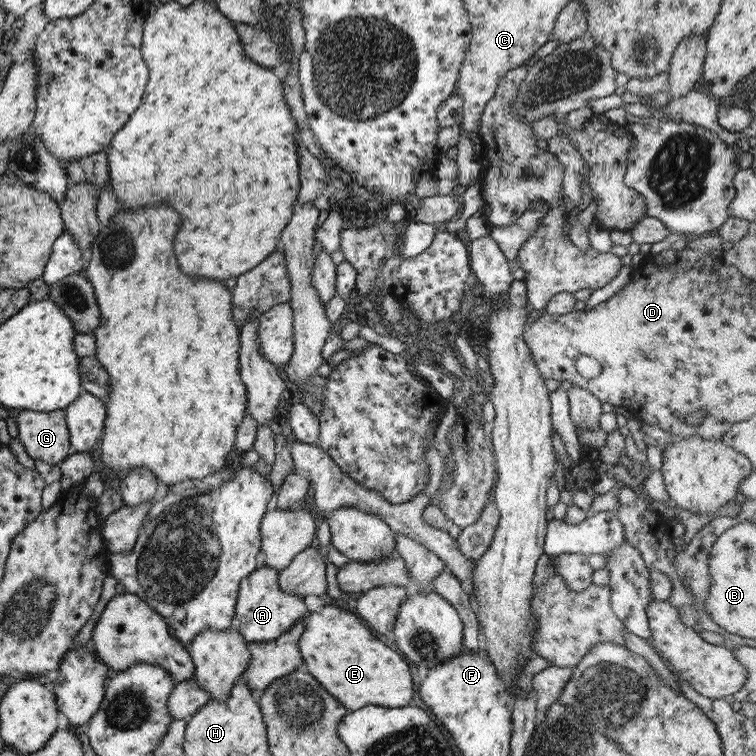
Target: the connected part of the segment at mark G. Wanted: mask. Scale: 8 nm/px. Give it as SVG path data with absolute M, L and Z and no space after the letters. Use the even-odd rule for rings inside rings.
M64 410L12 412L17 438L33 460L58 465L71 453Z

